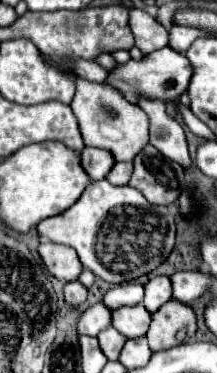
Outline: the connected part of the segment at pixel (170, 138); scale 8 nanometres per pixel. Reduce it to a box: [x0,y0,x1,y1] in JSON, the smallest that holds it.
[138,100,192,168]

